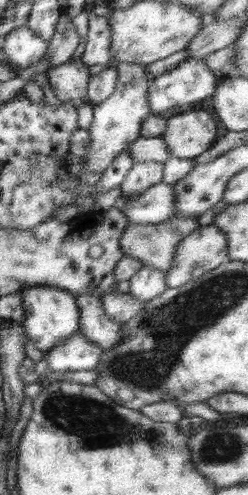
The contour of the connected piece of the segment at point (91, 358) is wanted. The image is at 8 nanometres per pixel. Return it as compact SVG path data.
M79 332L74 334L72 338L65 340L63 344L56 346L52 351L45 353L47 359L48 370L51 370L52 377L59 372L73 372L74 370L92 370L98 366L98 361L105 352L98 344L88 340Z

